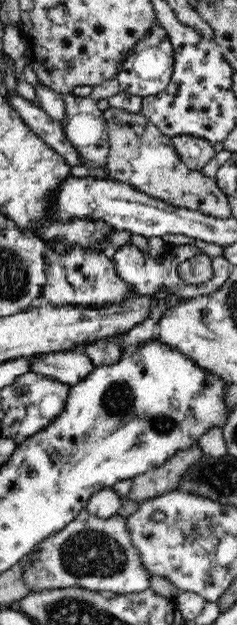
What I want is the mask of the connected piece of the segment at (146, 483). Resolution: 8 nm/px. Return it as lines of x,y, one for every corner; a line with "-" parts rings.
191,446
187,450
179,450
162,465
134,476
131,490
124,498
142,503
145,500
161,496
163,493
180,490
178,484
183,473
187,472
187,469
201,460
203,456
203,451
197,446

